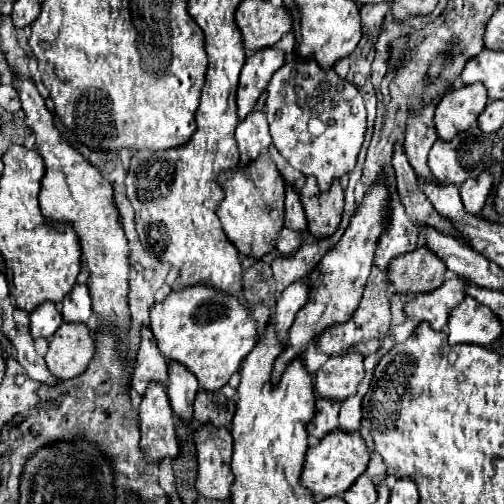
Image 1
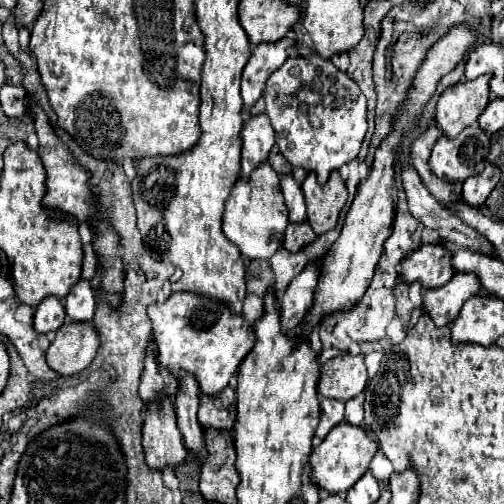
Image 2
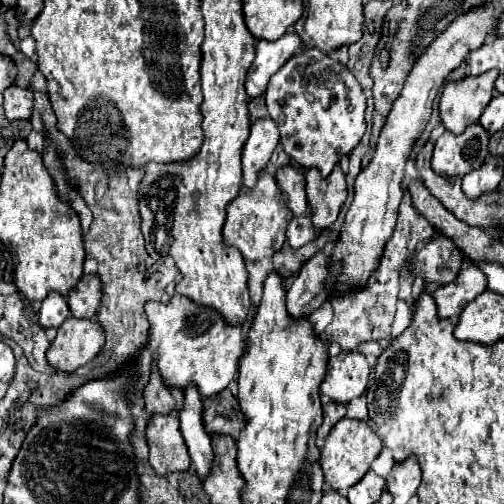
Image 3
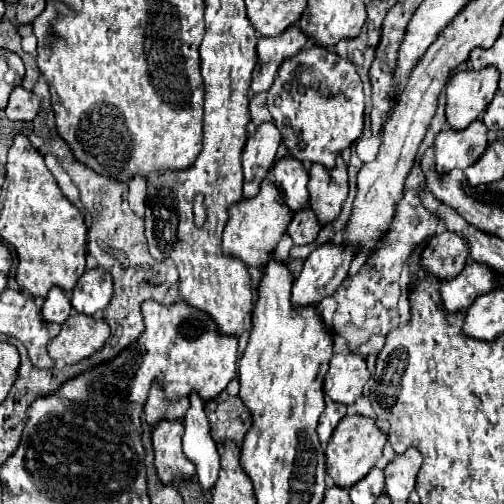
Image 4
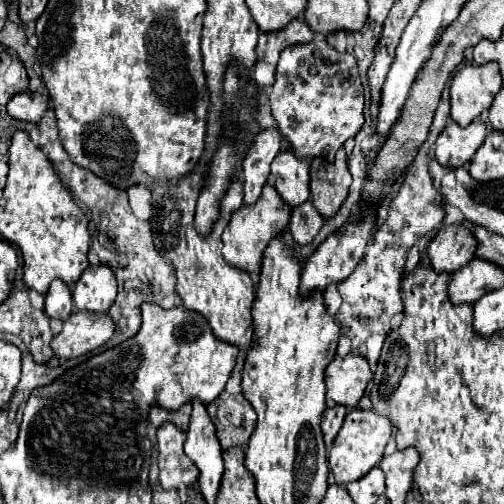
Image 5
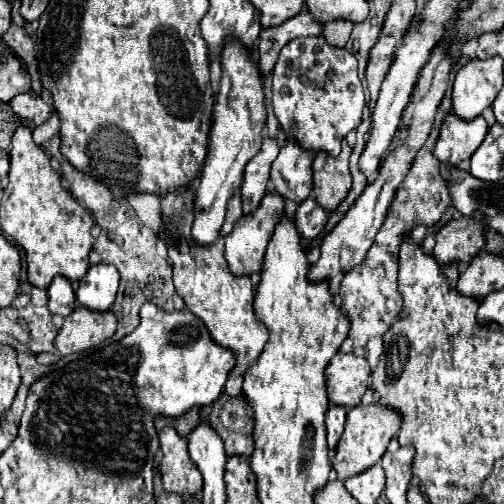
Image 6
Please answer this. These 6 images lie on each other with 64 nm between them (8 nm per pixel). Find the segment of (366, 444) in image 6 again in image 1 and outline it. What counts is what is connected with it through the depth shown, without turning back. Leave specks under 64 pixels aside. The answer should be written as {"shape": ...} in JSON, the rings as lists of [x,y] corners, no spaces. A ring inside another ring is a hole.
{"shape":[[[342,430],[336,432],[328,432],[328,436],[324,436],[316,446],[310,446],[304,458],[304,468],[300,474],[300,482],[306,490],[310,490],[316,498],[318,496],[342,496],[352,484],[354,480],[366,470],[370,458],[370,450],[366,446],[366,442],[362,440],[360,432],[352,432],[346,434]]]}

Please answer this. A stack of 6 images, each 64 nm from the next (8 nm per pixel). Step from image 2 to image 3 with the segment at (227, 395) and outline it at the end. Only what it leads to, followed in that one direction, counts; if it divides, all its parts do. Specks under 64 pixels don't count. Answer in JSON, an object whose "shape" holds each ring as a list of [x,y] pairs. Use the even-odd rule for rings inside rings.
{"shape":[[[222,390],[220,394],[210,396],[210,398],[204,396],[202,404],[204,404],[202,422],[210,434],[224,432],[232,438],[240,434],[240,430],[244,428],[244,420],[242,420],[238,400],[230,390]]]}

